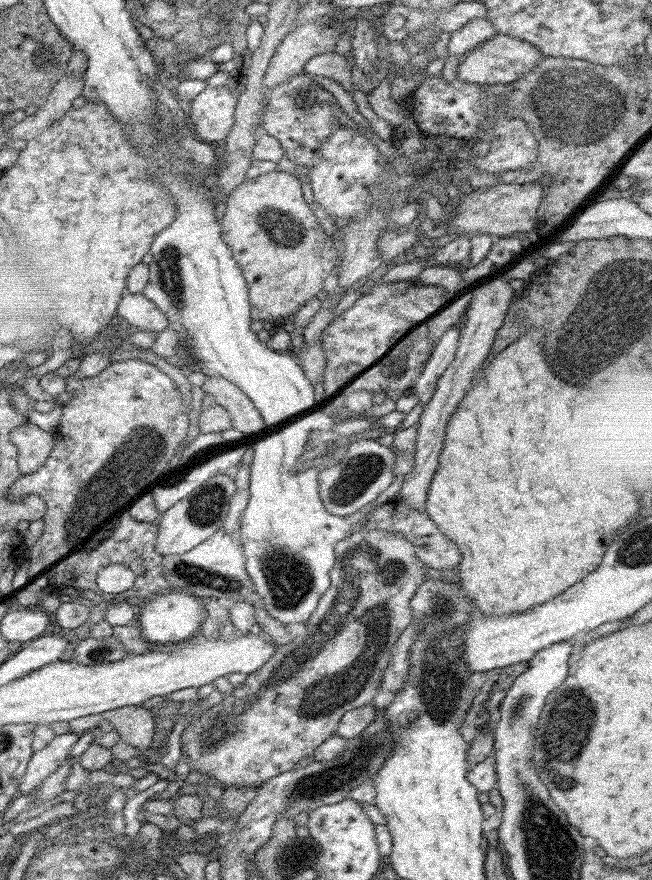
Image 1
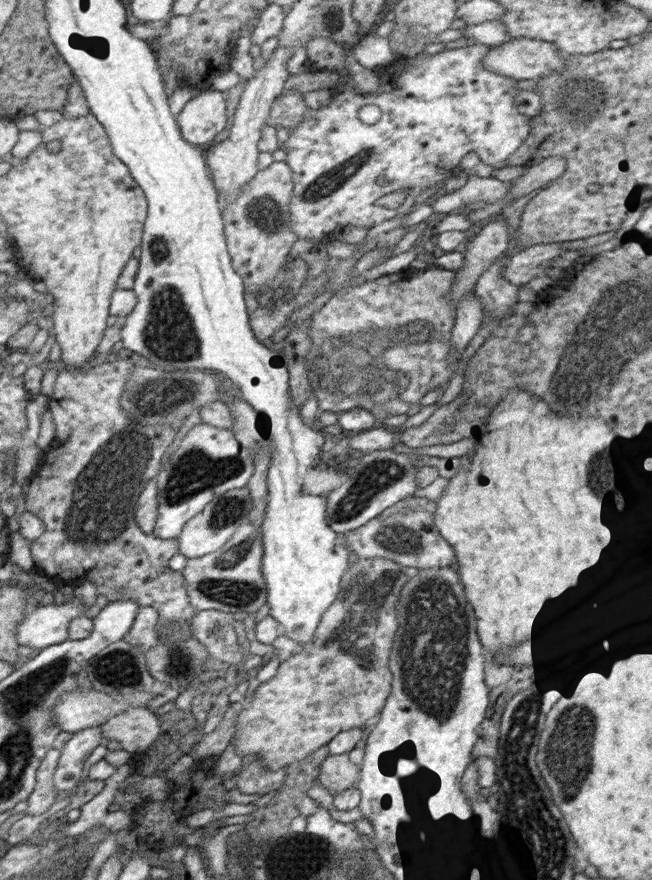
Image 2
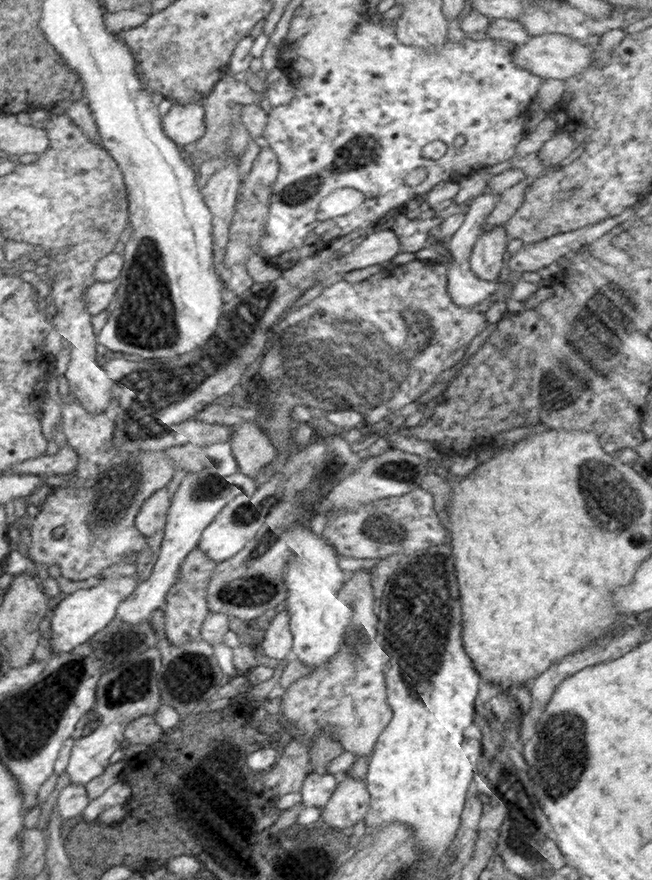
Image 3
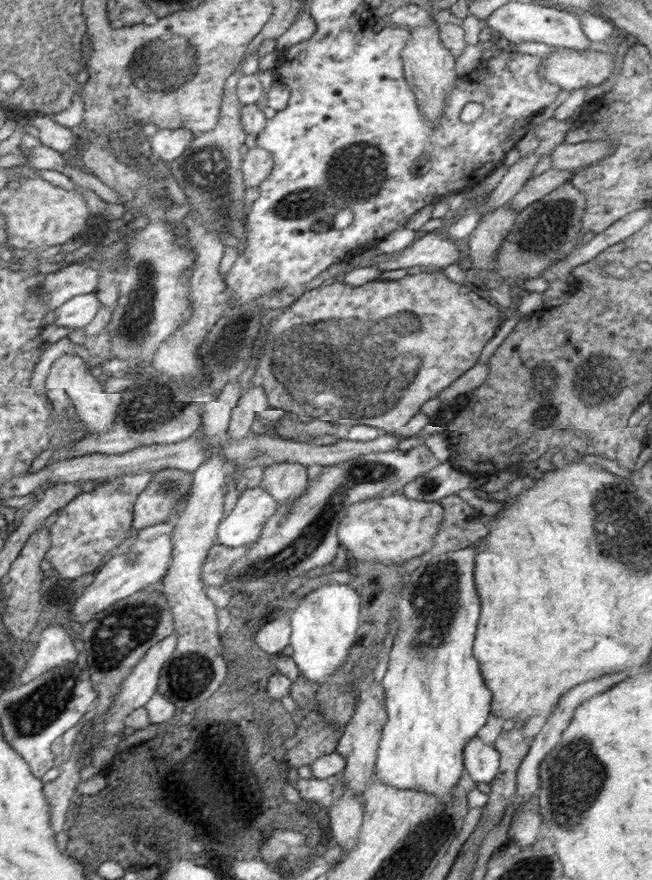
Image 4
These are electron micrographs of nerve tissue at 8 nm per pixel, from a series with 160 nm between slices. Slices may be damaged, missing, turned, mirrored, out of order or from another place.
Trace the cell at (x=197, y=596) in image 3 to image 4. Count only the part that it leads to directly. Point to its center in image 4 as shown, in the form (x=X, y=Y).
(x=215, y=571)

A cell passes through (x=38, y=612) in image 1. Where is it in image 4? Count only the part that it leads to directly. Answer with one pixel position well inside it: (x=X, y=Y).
(x=148, y=560)

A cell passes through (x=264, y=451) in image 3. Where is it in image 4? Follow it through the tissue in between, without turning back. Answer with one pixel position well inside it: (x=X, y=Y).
(x=286, y=481)

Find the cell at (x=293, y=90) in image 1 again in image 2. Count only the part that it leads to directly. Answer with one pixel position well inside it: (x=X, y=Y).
(x=288, y=110)

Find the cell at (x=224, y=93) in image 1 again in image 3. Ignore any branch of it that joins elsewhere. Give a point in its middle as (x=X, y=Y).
(x=185, y=123)

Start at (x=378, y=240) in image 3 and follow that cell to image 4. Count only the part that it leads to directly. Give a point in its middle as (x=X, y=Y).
(x=434, y=250)

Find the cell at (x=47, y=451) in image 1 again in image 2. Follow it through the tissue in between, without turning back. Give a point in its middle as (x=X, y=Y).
(x=27, y=454)

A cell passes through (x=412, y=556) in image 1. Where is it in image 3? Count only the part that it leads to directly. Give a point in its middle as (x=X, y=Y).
(x=347, y=697)

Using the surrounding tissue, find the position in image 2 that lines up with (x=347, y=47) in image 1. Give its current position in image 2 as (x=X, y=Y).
(x=342, y=39)

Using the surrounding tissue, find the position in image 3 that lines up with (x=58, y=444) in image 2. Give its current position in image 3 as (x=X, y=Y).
(x=66, y=453)

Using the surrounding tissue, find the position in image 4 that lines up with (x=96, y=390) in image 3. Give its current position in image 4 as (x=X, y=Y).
(x=78, y=381)

